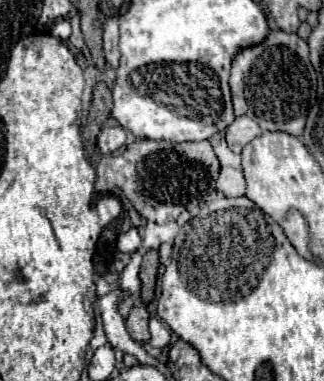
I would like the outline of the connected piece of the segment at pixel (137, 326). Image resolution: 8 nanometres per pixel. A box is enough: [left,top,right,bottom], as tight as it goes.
[126,307,150,343]

